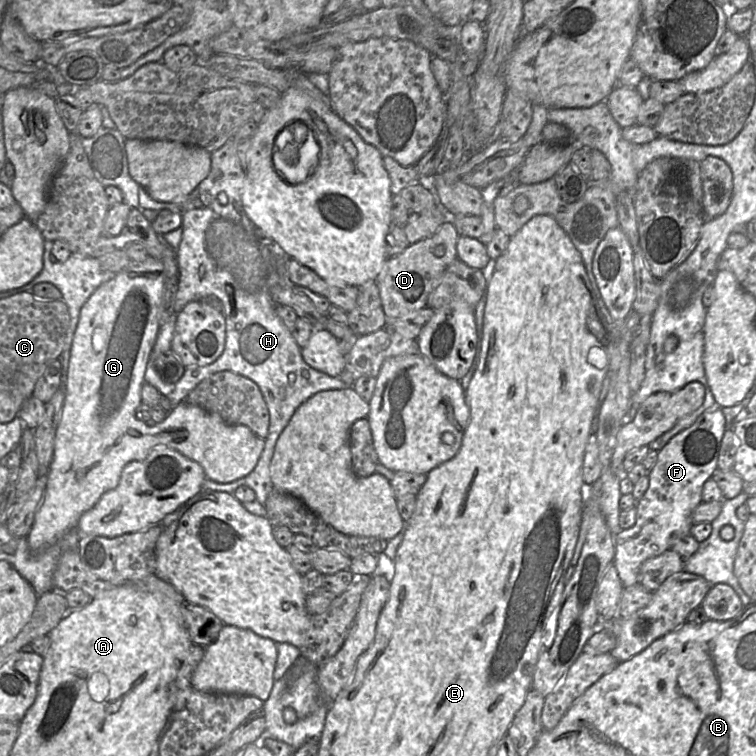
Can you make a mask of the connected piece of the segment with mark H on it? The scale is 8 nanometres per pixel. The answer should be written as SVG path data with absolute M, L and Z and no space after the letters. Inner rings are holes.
M231 138L211 153L208 176L184 201L156 201L140 186L139 204L142 208L157 211L168 209L182 213L182 226L163 235L163 239L172 248L177 249L179 282L174 304L175 313L160 327L144 381L167 396L173 408L185 401L202 380L216 372L231 371L251 379L258 385L269 410L270 423L265 445L255 468L248 475L229 483L218 483L206 478L203 489L233 494L239 486L245 485L253 489L256 500L265 506L267 497L274 488L270 476L270 463L275 445L295 411L320 391L350 386L339 377L329 376L310 367L303 359L302 348L297 344L291 330L277 315L277 304L271 297L270 288L278 284L280 279L270 245L278 243L245 214L242 205L244 185L245 171L238 158L234 138ZM203 193L209 193L213 197L213 202L206 207L189 209L189 203ZM207 296L216 296L223 303L226 320L224 350L214 362L203 366L188 366L176 383L166 383L158 375L154 360L161 353L171 349L176 314L188 302L199 301Z

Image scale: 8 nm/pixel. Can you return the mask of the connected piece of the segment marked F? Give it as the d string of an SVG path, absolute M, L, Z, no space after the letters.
M715 404L704 411L690 427L670 439L658 452L656 464L648 474L648 489L636 504L637 514L634 525L614 535L616 550L613 565L617 569L623 588L637 584L642 563L671 549L671 540L674 537L691 534L692 512L702 502L704 483L712 477L717 469L721 441L726 429L727 423L723 411L721 407Z

